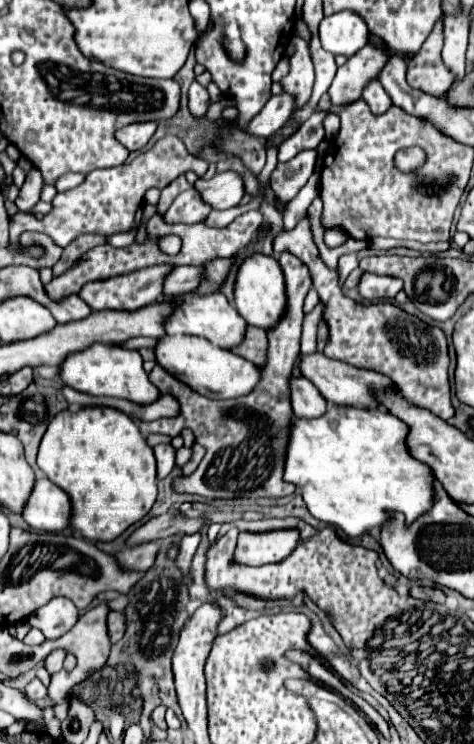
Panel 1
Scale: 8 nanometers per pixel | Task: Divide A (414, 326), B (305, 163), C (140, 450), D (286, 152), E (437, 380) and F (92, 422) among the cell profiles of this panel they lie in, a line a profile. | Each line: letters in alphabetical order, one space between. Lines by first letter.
A E
B
C F
D

